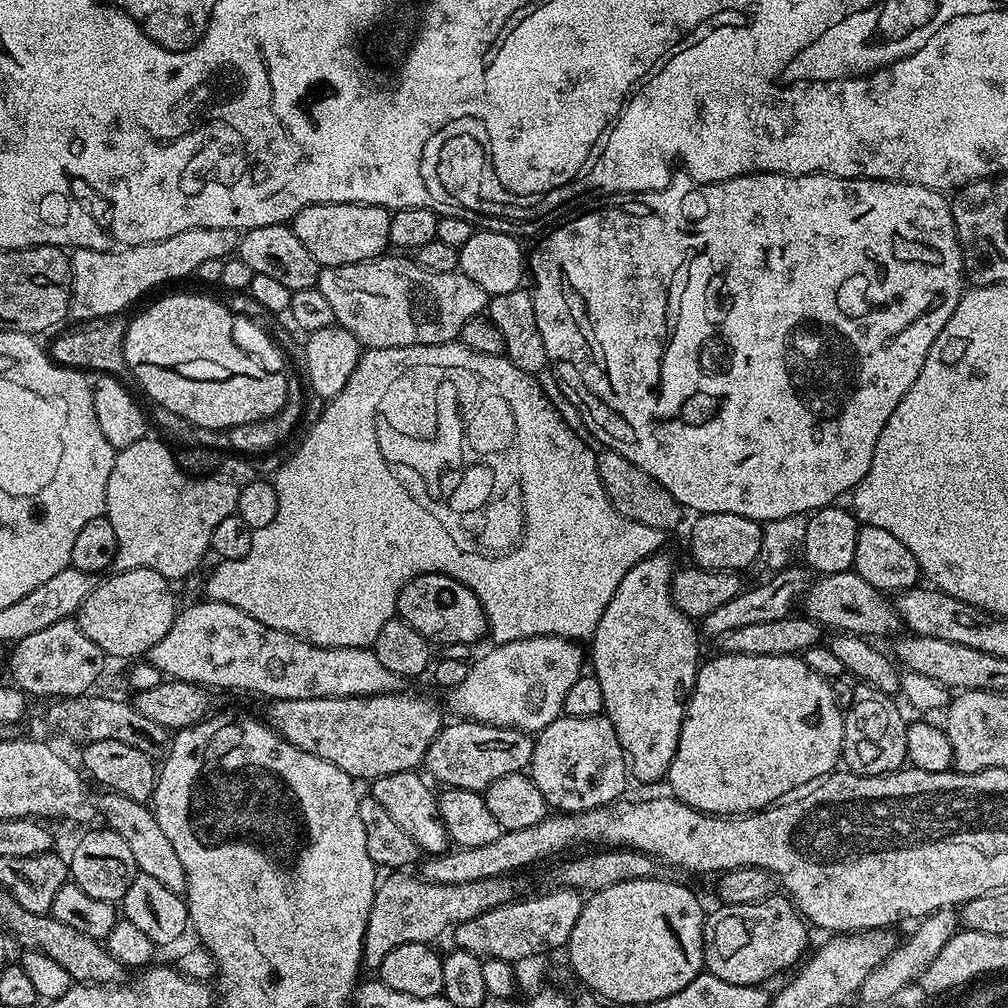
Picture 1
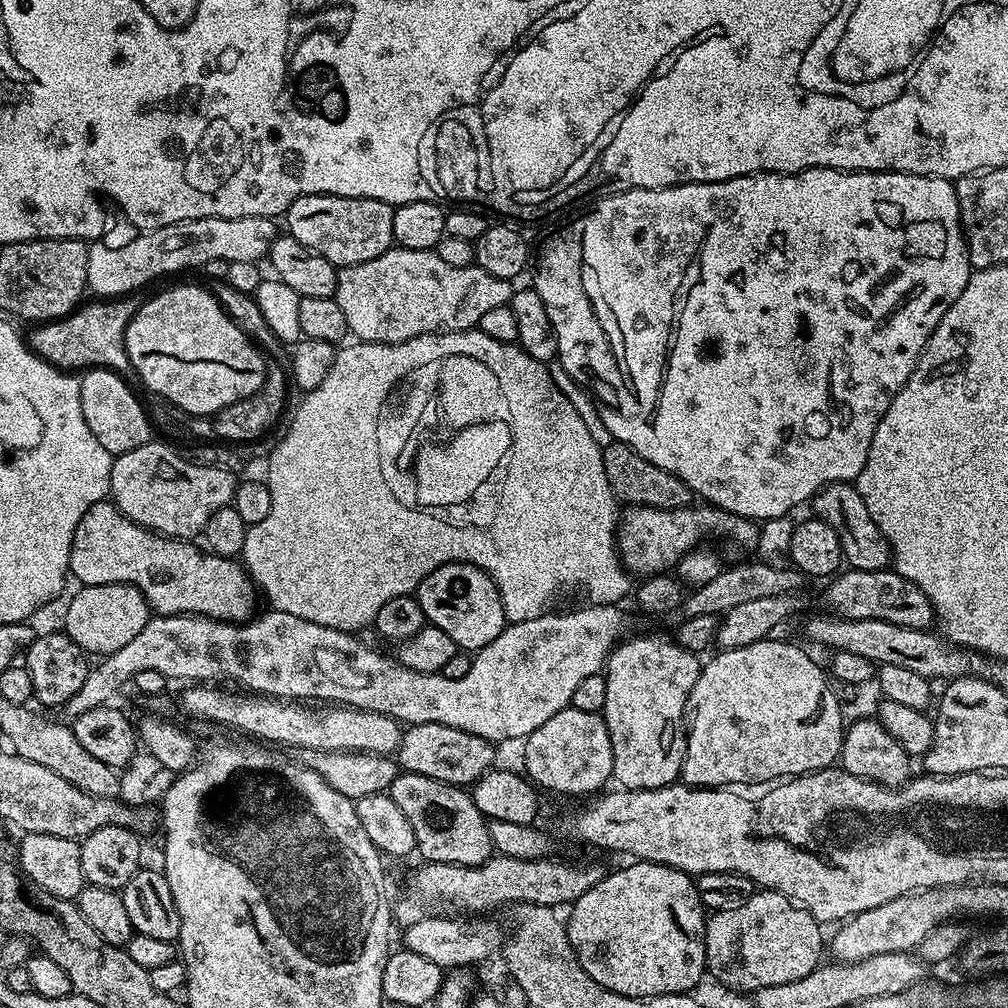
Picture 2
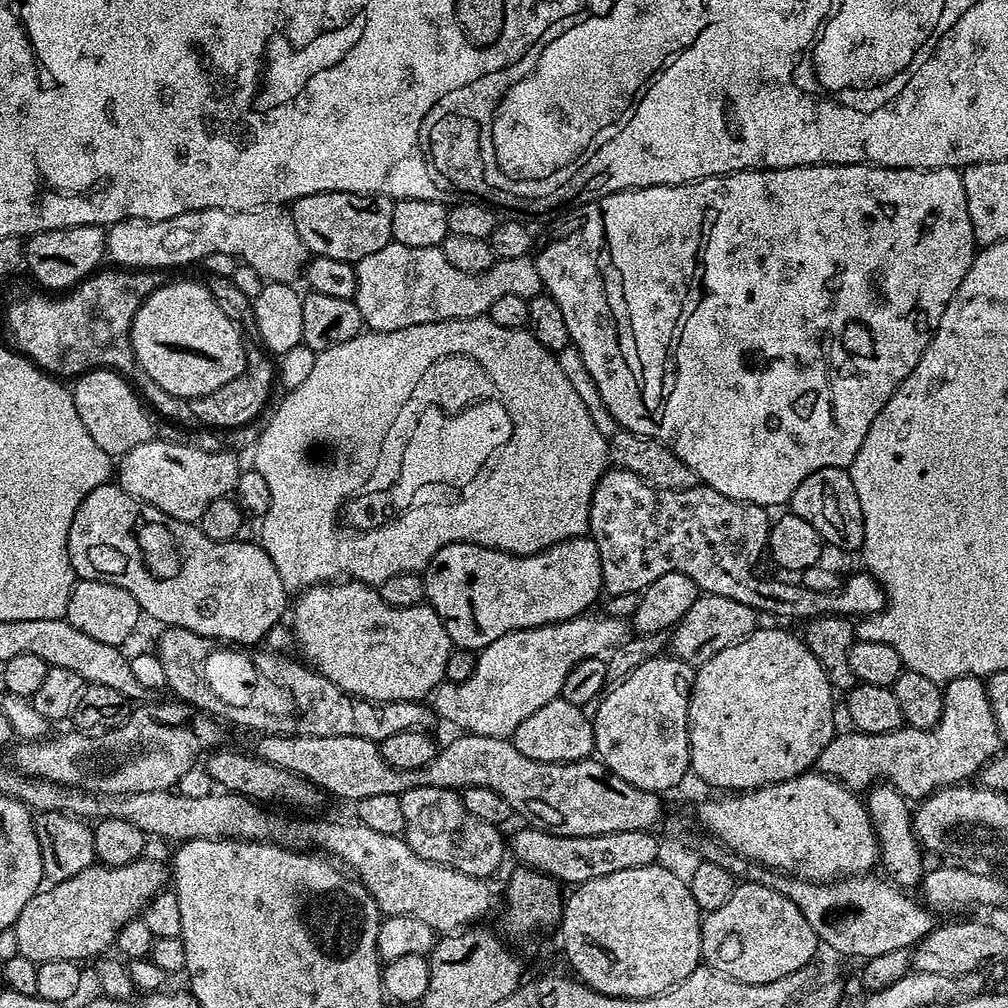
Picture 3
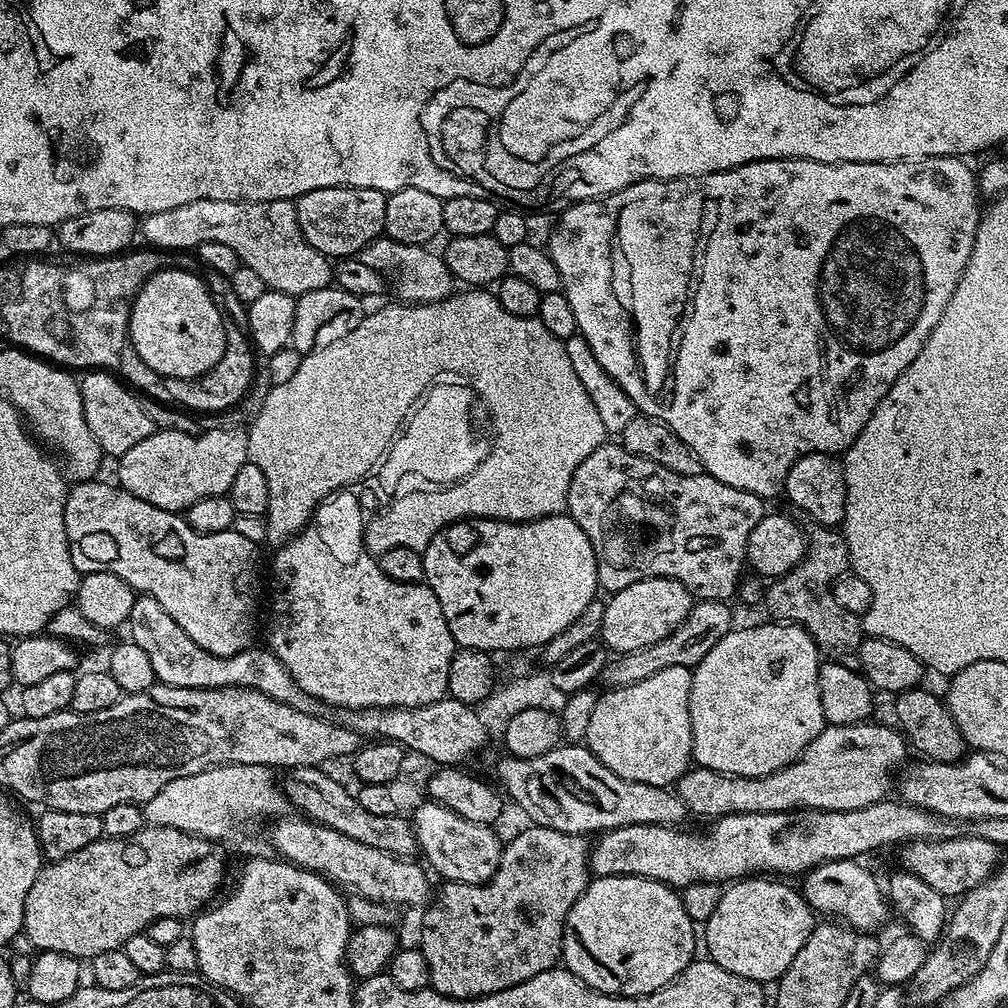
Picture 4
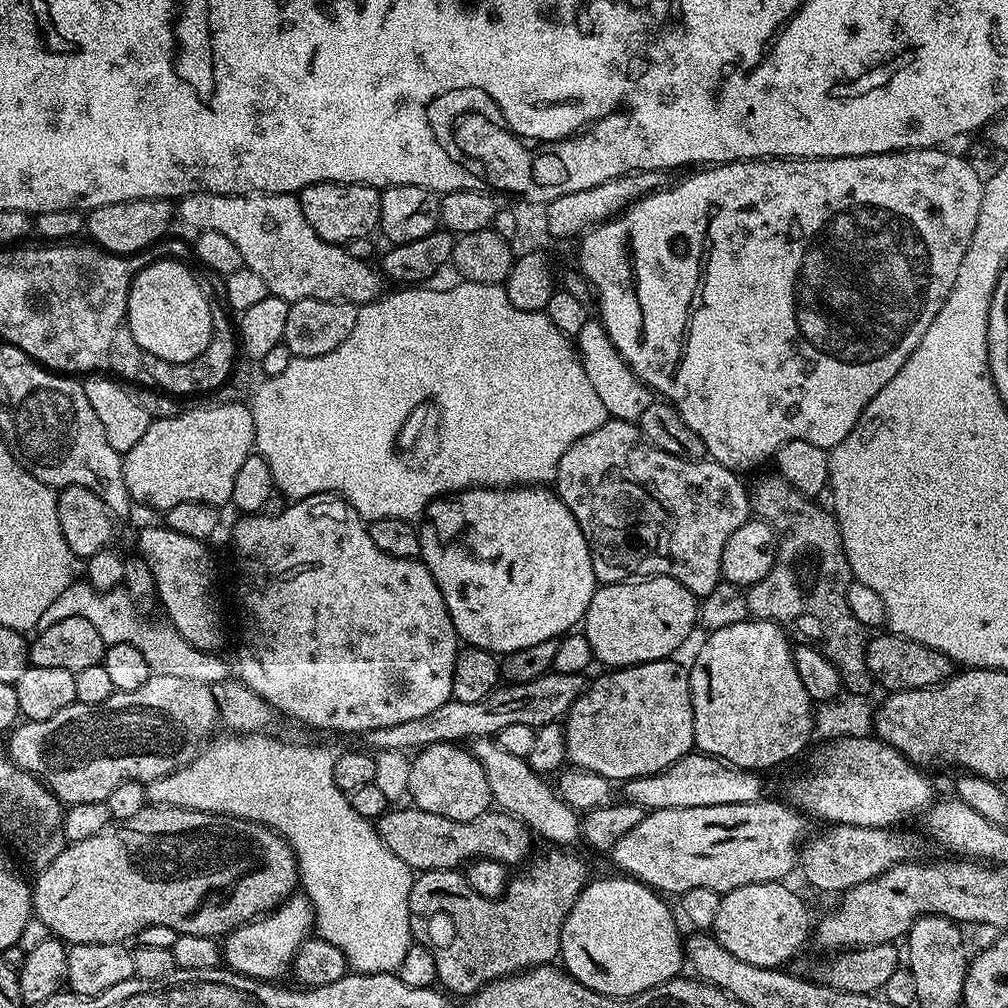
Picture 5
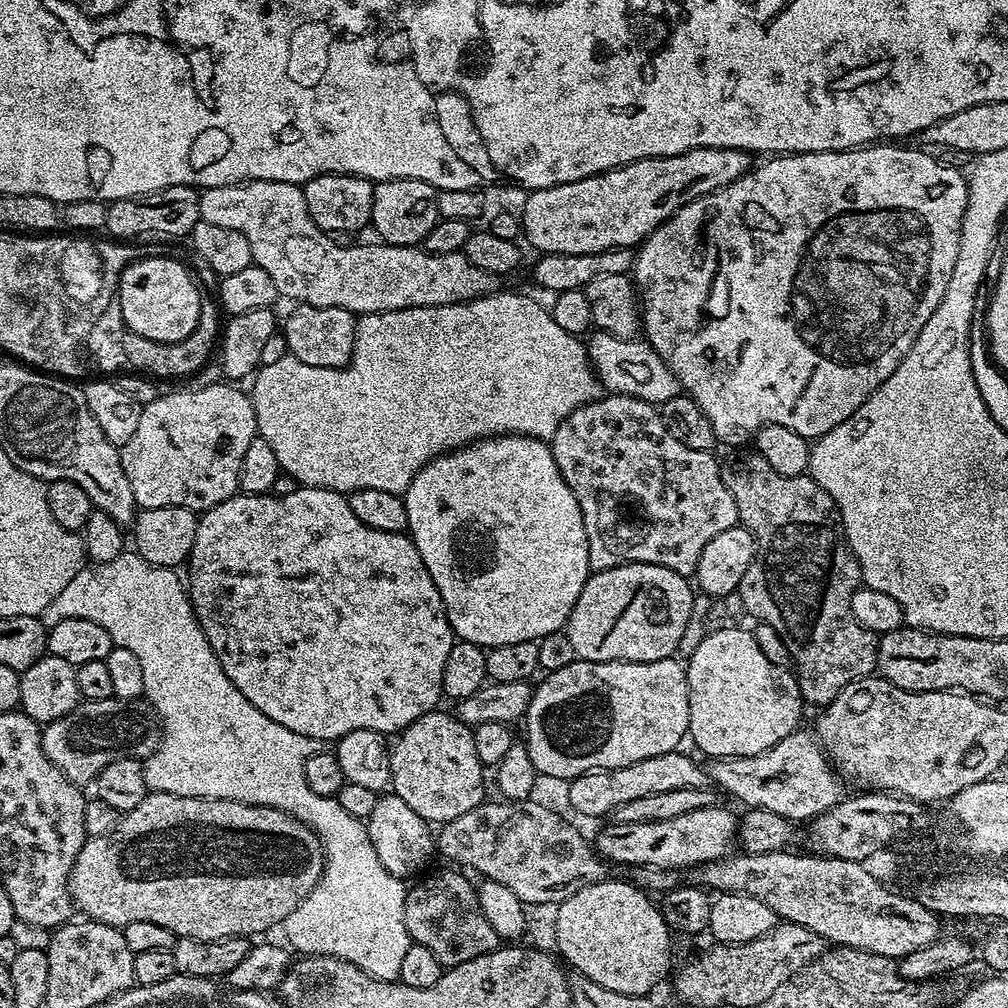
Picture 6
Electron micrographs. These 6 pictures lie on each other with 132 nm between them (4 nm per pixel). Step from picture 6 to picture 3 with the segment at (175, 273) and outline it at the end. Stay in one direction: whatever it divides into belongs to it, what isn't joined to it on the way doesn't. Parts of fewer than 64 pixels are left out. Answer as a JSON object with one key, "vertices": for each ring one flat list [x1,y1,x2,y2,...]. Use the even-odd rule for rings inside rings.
{"vertices":[[188,280,181,284,165,283,163,288,150,294,134,318,131,337,132,353,136,355,139,371,158,382,162,390,170,390,170,394,189,402,218,390,218,386,226,386,226,382,234,382,234,378,244,372,248,357,246,343,235,322,224,313,223,306,202,285,191,284]]}

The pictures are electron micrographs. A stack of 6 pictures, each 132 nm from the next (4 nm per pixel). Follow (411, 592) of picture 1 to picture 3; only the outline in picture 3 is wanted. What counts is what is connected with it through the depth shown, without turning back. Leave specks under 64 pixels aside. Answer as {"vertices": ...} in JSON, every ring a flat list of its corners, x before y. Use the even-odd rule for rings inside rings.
{"vertices":[[587,535,560,540,529,556,515,556,502,550,458,542,442,546,422,575,424,599,428,607,435,610,438,618,442,618,442,626,446,626,446,634,450,634,453,645,469,650,490,646,490,642,502,638,502,634,583,616,591,609,588,607,595,602,596,595,601,595,604,583,598,546]]}

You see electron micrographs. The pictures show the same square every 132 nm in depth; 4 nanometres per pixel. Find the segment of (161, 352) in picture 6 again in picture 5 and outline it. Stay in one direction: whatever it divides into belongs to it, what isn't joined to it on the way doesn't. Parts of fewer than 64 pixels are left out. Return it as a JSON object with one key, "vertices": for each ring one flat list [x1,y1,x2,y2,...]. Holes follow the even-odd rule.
{"vertices":[[223,303,212,304,212,337,210,346,198,358,190,362,166,362,162,358,154,358,150,355,144,356,146,374,150,374,152,384,159,391,167,392,173,398,180,396,196,396,199,392,216,392,232,376,232,367,236,364,236,352,238,356,238,332,228,321,230,312]]}

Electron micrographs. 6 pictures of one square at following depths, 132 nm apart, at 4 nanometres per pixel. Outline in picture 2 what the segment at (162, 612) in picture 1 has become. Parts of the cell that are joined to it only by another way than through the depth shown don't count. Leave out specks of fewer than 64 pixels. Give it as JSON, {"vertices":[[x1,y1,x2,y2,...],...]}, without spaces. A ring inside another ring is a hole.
{"vertices":[[89,584,72,596,68,609,64,612,62,631,66,633,85,654,103,658,114,650,122,650,126,642,141,633,150,618,146,598,133,584],[93,652,93,653,92,653]]}

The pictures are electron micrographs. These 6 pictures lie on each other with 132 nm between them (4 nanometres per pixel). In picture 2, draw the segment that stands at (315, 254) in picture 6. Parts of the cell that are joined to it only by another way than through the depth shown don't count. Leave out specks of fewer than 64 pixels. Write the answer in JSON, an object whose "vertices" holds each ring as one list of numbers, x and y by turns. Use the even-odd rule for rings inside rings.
{"vertices":[[251,216,250,218,194,218,186,222,178,222,170,226,162,226,151,230,141,231,133,240,120,244,117,248,111,248,105,242,96,242,89,247,88,261,86,262,86,274,88,275,88,288,96,291,95,295,100,298,124,298,135,288,164,276,167,272,184,272,187,268,203,269,206,262,214,258,233,260,234,262,246,262,254,260,263,261,268,255,268,247,278,235,273,217]]}

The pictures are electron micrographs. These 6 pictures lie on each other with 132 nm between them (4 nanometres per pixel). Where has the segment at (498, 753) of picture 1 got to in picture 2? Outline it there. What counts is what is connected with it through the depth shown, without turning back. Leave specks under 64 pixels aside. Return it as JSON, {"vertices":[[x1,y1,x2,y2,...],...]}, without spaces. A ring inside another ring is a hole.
{"vertices":[[413,724,403,729,394,759,403,771,422,774,443,784,471,786,493,767,496,752,492,748,495,748,493,741,478,738,478,734,463,732,454,726]]}

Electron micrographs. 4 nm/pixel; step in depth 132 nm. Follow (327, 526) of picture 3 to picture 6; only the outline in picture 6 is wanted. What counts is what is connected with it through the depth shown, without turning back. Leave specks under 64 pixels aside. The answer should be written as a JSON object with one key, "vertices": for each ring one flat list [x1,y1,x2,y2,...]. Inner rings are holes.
{"vertices":[[497,290,486,296,473,300,463,300,457,304,443,304,429,308,407,308,406,310,390,310,389,312,365,312,357,319,356,337,354,338,354,354,345,368,323,368,322,366,306,366,306,362,298,362,298,358,286,355,278,358,271,366,261,364,251,381,250,395,254,414,256,415,256,431,270,442,274,455,278,458,281,469,296,479,297,485,305,488,328,488,332,492,347,494,358,490,382,490,403,494,410,482,436,456,446,452,455,452,465,444,475,440,487,440,490,436,535,436,547,441,558,426,574,410,592,400,599,400,602,385,588,361,588,350,585,341,578,336,566,334,558,322,554,322,551,311,544,308,536,300,523,296,520,292,503,292]]}

